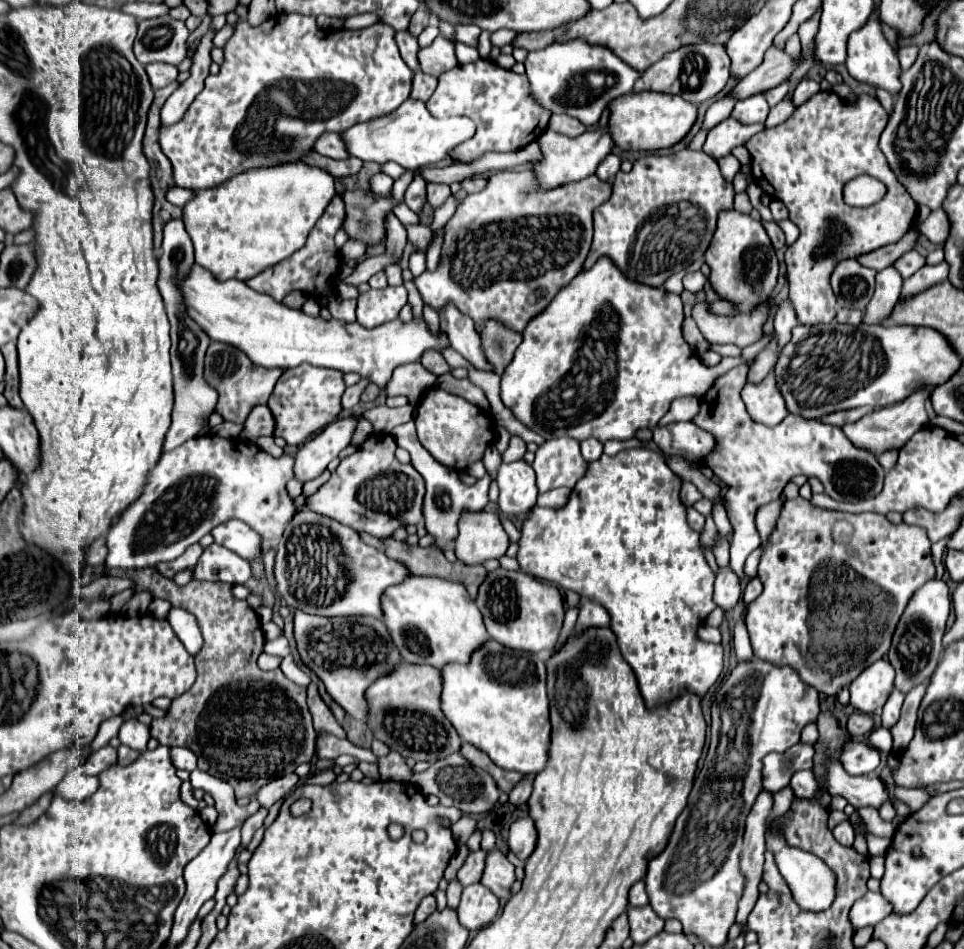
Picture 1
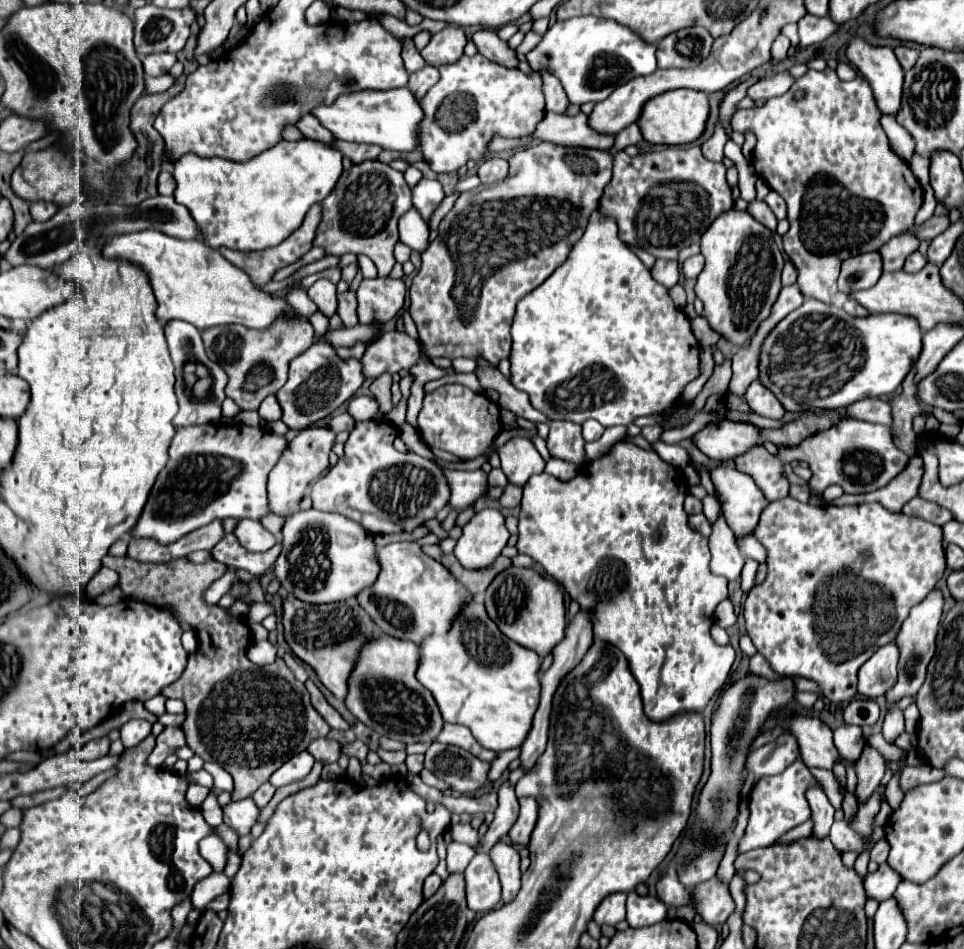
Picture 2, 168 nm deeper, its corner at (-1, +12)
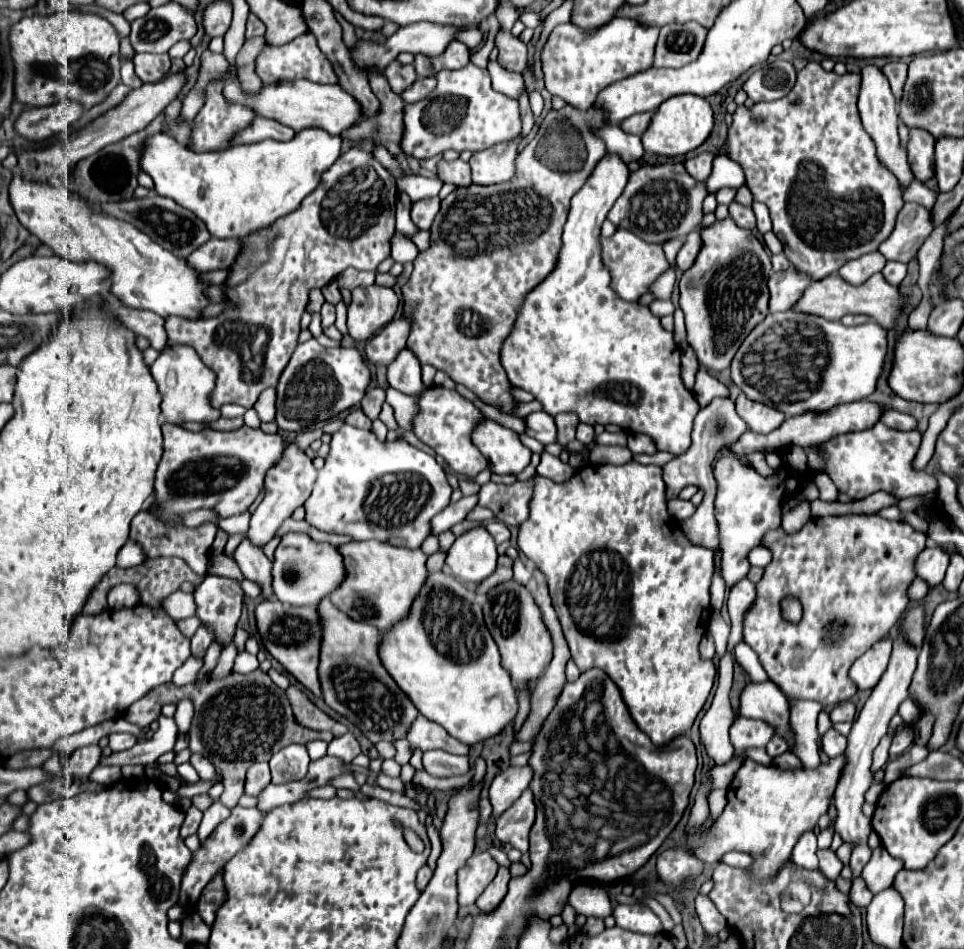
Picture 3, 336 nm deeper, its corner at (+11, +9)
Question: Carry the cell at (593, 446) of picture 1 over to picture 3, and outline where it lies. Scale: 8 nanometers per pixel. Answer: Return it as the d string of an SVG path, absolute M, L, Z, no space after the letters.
M579 424L577 426L577 440L581 444L591 444L595 440L595 432L593 432L593 426L591 424Z

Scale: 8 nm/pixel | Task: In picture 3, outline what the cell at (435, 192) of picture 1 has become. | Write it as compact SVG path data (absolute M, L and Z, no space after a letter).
M467 64L459 70L441 70L437 74L437 88L423 102L405 106L405 134L403 150L419 160L441 156L453 148L457 152L479 152L491 142L513 138L521 130L519 106L513 98L507 98L491 88L491 76L487 70Z

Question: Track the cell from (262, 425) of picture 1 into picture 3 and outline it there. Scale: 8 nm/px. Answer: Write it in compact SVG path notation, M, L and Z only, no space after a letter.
M267 388L259 396L259 400L255 402L253 408L257 410L261 422L273 422L275 420L275 400L277 400L277 390L275 388Z

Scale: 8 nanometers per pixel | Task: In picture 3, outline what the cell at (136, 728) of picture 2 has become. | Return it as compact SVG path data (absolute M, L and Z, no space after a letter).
M111 734L109 736L109 748L113 752L121 752L121 750L129 750L131 746L137 744L137 738L133 734Z

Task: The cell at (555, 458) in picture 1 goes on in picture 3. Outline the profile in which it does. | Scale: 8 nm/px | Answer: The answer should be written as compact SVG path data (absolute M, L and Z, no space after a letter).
M565 412L555 416L557 428L559 428L559 444L565 448L569 442L575 440L575 428L579 424L579 416L575 412Z

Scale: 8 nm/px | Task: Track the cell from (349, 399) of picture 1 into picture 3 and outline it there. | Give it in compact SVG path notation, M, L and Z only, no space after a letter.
M399 314L393 322L389 322L375 338L365 344L367 358L375 366L389 366L395 360L395 354L405 348L411 332L411 318L407 314Z

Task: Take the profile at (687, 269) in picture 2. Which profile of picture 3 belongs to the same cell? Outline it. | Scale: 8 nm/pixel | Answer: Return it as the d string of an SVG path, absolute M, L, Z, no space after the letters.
M693 230L693 234L687 236L683 248L681 248L679 254L677 254L677 268L679 268L679 270L685 272L685 270L689 270L689 268L693 266L697 254L699 254L699 250L701 250L701 244L703 244L703 242L701 242L701 234L699 234L697 230Z

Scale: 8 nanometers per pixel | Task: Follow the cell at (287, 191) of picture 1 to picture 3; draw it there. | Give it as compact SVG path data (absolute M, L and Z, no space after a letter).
M305 128L299 130L289 142L263 140L257 144L227 146L219 152L197 154L193 150L187 150L173 138L167 138L165 134L153 134L141 146L139 164L141 170L153 178L155 192L179 202L187 210L193 210L193 214L207 222L207 230L215 238L243 238L263 226L269 226L277 218L297 210L303 198L317 188L321 174L339 158L341 144L341 136L331 136L321 128Z

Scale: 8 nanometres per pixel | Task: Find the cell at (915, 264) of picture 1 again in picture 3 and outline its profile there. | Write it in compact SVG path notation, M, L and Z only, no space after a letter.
M887 262L887 266L883 268L883 276L889 284L899 286L901 280L907 276L907 264L903 262Z

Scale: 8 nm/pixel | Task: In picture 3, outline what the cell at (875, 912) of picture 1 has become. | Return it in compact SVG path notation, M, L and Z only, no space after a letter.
M877 846L873 850L871 860L863 868L861 878L867 882L869 890L877 894L893 884L893 878L901 868L903 868L903 862L899 858L893 858L887 850L883 850L883 846Z

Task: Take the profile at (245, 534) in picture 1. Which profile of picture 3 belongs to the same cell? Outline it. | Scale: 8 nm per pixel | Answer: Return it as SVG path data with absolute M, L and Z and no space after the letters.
M243 540L235 550L235 562L239 564L243 576L261 586L261 596L271 598L271 560L263 554L263 550L255 550L249 540Z

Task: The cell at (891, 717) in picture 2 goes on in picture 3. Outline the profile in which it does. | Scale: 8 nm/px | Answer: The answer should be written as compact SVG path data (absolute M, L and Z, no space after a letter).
M887 734L879 746L873 750L873 764L871 764L871 772L875 774L877 770L881 770L887 762L889 762L889 746L891 746L891 734Z

